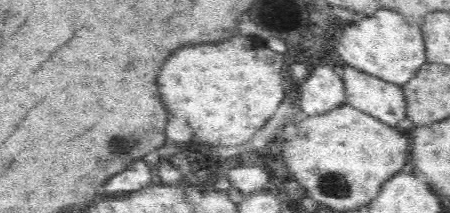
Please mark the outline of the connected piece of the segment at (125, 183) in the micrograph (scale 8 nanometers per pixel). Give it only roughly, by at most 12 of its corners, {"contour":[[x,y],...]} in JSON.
{"contour":[[142,159],[111,176],[108,194],[129,194],[153,184],[151,167]]}

